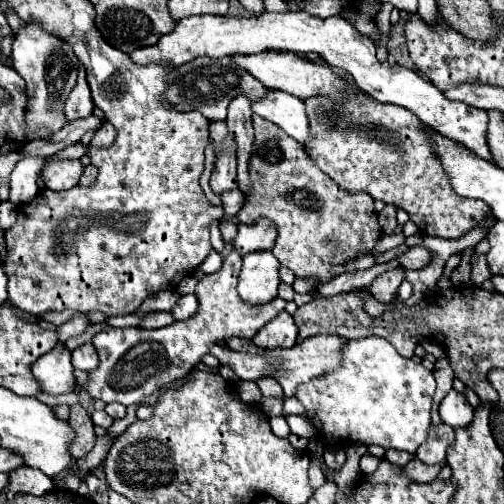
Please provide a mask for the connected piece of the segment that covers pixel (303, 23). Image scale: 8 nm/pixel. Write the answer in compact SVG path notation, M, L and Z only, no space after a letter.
M305 11L295 13L263 13L261 17L219 17L219 15L193 15L181 19L175 29L159 39L153 47L143 47L131 53L135 63L159 63L167 67L179 67L191 59L211 55L225 57L235 53L261 53L269 51L267 47L297 47L297 53L319 53L331 67L349 73L357 87L373 97L379 103L399 105L415 113L425 125L433 127L437 133L459 141L461 145L475 151L479 157L493 161L487 147L487 113L475 109L467 103L447 99L429 79L421 77L417 71L403 65L381 63L375 57L375 43L369 37L363 37L351 23L335 15L329 19L319 19L307 15Z

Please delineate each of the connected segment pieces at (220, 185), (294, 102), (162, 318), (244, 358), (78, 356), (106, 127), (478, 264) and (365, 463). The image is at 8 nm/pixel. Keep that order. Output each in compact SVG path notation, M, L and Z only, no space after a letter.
M225 121L211 123L209 125L209 137L215 141L215 151L217 151L217 161L215 161L215 169L211 173L209 185L211 185L213 193L221 195L225 191L237 189L235 155L231 155L231 137L227 135Z
M269 89L267 95L267 99L261 99L259 103L251 105L253 113L279 125L289 137L293 137L301 145L309 145L311 127L305 103L301 99L295 99L293 95L283 95L283 91Z
M155 311L155 313L149 313L143 319L141 327L145 327L145 329L159 329L159 327L167 327L171 323L175 323L175 319L173 319L171 313L167 313L167 311Z
M213 345L209 353L215 355L221 361L221 365L229 365L241 379L257 381L259 377L263 377L263 357L261 355L237 353L221 345Z
M91 343L81 345L73 351L73 367L81 371L93 371L99 365L99 355Z
M105 121L101 125L101 129L95 133L91 145L95 145L95 147L109 147L115 141L115 137L117 137L117 129L109 121Z
M473 253L473 261L471 261L471 265L473 265L473 271L471 271L471 283L477 285L477 287L481 287L481 283L483 283L485 279L491 277L491 271L489 271L489 267L487 267L485 255L477 255L477 253Z
M363 455L361 457L361 471L363 471L363 475L373 475L375 473L375 469L379 467L379 463L381 463L381 459L377 459L377 457L373 457L373 455Z

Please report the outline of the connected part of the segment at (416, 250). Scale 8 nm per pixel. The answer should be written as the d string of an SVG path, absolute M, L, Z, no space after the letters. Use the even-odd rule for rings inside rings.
M411 247L407 253L395 257L403 269L423 269L431 261L431 253L425 247Z

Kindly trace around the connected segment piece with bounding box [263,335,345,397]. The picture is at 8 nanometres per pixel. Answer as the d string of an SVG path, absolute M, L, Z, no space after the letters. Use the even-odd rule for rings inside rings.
M317 335L315 339L305 339L303 343L297 343L293 347L287 349L269 349L263 353L263 357L267 359L267 363L271 365L267 375L277 379L279 385L283 387L285 397L295 395L295 387L307 379L319 377L327 371L333 371L335 367L339 367L339 347L343 347L343 339L339 339L337 335ZM273 363L277 363L277 369L273 367Z

